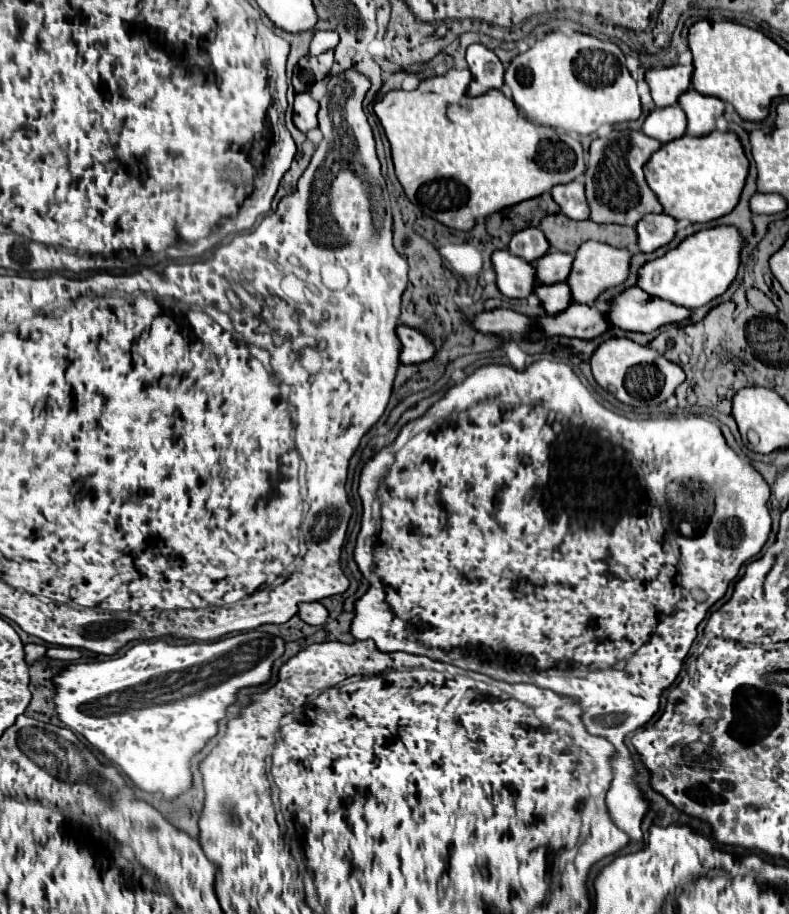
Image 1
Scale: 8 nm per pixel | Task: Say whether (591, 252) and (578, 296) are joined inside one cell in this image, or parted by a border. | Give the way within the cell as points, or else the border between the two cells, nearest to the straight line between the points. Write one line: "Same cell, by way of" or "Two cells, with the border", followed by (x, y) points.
Same cell, by way of (591, 275)

